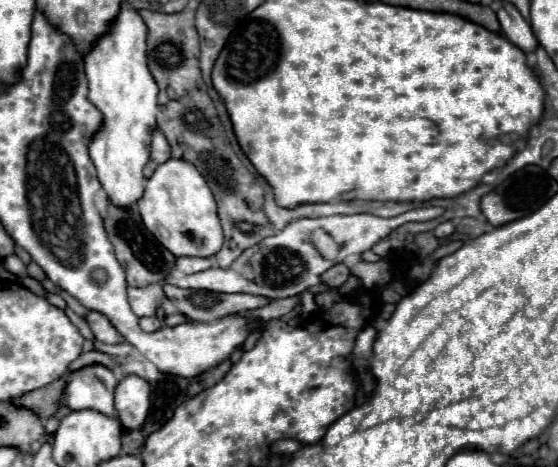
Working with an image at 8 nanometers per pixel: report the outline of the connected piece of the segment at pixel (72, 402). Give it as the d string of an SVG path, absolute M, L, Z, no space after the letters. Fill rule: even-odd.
M94 364L68 376L68 392L64 394L64 398L70 410L92 408L96 412L102 412L104 416L114 418L116 410L112 390L116 388L116 384L118 380L114 378L112 370Z

